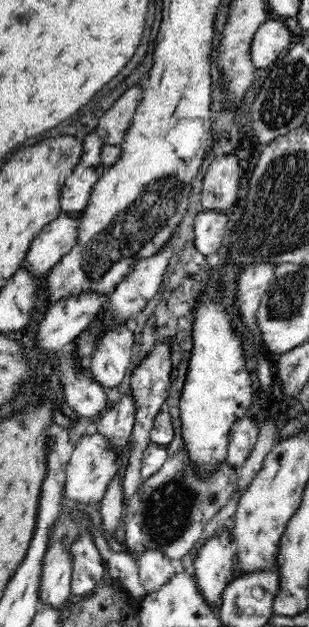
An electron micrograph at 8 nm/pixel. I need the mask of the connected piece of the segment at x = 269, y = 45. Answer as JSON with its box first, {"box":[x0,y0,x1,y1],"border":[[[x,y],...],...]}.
{"box":[251,19,292,68],"border":[[[267,19],[264,26],[256,30],[255,40],[251,44],[251,60],[255,68],[265,68],[273,64],[277,60],[277,56],[287,50],[287,46],[291,44],[292,32],[287,27],[284,20]]]}

